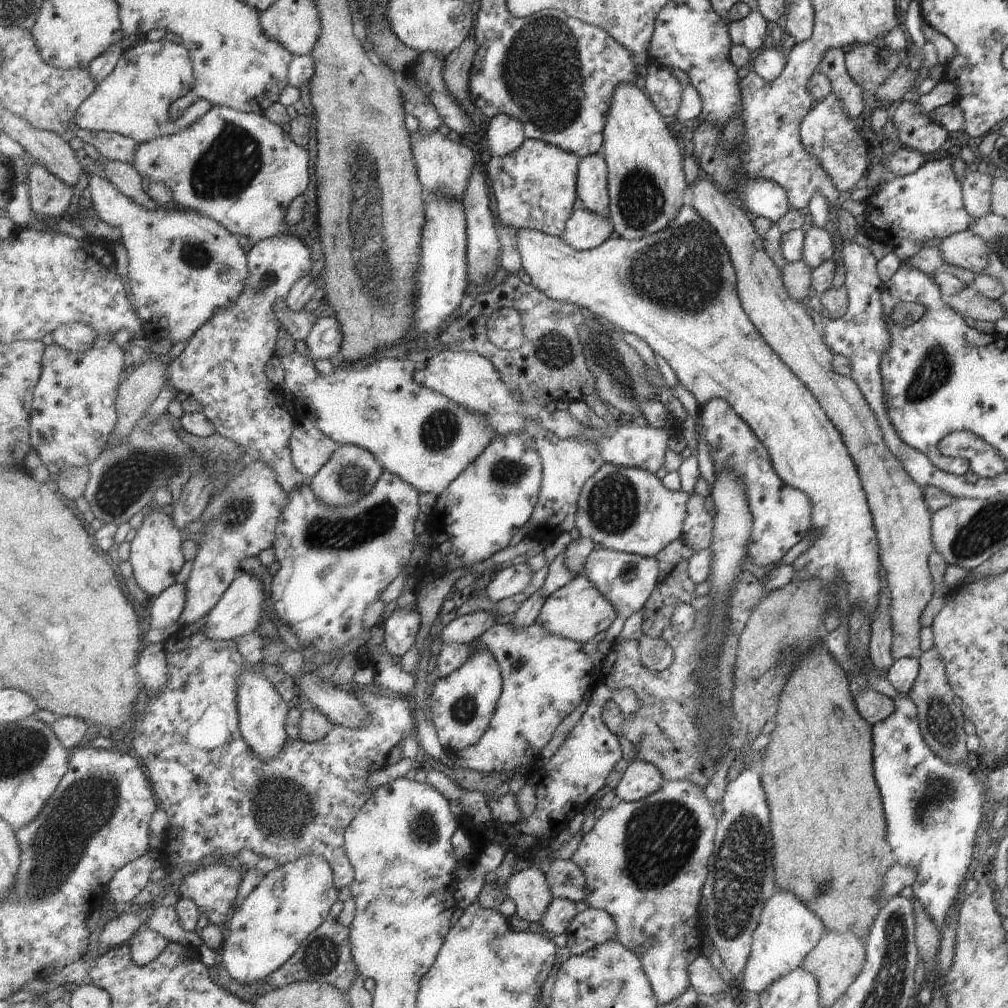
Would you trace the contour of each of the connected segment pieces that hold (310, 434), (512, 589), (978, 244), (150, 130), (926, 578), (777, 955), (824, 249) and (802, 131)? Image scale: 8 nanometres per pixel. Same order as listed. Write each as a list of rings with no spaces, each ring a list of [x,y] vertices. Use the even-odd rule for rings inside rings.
[[[311,420],[295,424],[290,440],[295,466],[314,477],[339,450],[340,444],[324,435]]]
[[[527,561],[502,568],[485,588],[485,597],[499,602],[503,598],[525,592],[531,586],[533,573]]]
[[[965,229],[945,237],[938,244],[944,267],[961,266],[973,273],[979,273],[988,263],[988,246],[976,234]]]
[[[164,38],[145,41],[125,50],[115,70],[98,84],[95,92],[82,104],[74,124],[91,132],[121,133],[139,143],[178,135],[201,120],[214,107],[212,102],[199,99],[180,118],[171,120],[171,104],[187,96],[194,84],[194,63],[184,43],[178,44]]]
[[[701,173],[689,187],[688,203],[714,227],[722,245],[729,252],[737,275],[738,298],[750,321],[767,346],[815,397],[829,422],[841,435],[855,465],[872,516],[878,540],[878,556],[886,574],[892,630],[890,655],[894,661],[917,660],[922,653],[919,649],[919,615],[932,597],[933,588],[927,562],[929,553],[933,550],[930,515],[921,487],[909,478],[899,461],[885,446],[876,418],[857,385],[849,377],[842,377],[832,371],[832,352],[813,329],[813,321],[805,312],[806,308],[787,294],[780,269],[765,252],[747,214]]]
[[[789,892],[767,895],[760,910],[758,925],[750,942],[750,954],[735,984],[741,990],[759,994],[775,979],[789,974],[800,966],[807,953],[815,946],[821,933],[825,932],[821,921]]]
[[[815,226],[805,231],[801,254],[808,272],[823,261],[831,259],[833,244],[827,232]]]
[[[830,92],[819,104],[807,111],[800,122],[799,134],[802,147],[819,163],[842,198],[848,194],[847,190],[851,192],[851,188],[859,182],[861,176],[865,176],[867,160],[864,141],[857,135],[854,122],[847,116],[835,93]]]

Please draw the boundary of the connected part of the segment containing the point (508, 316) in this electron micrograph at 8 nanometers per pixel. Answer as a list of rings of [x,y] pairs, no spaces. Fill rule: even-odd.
[[[502,308],[493,312],[485,324],[488,344],[503,350],[519,350],[524,345],[522,318],[517,310]]]

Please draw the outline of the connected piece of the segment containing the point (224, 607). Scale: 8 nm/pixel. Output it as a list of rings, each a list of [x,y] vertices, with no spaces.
[[[239,573],[230,589],[223,595],[222,600],[210,612],[208,624],[203,630],[210,639],[221,639],[222,641],[230,641],[249,633],[255,633],[261,626],[261,620],[265,617],[263,610],[265,611],[266,604],[263,582],[259,578],[255,578],[253,574]]]

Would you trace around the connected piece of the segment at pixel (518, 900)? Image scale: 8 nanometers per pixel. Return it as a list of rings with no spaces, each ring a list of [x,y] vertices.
[[[531,866],[527,872],[520,872],[511,876],[507,886],[508,898],[514,902],[517,916],[523,920],[541,924],[551,903],[555,900],[546,874],[541,872],[539,867]]]

